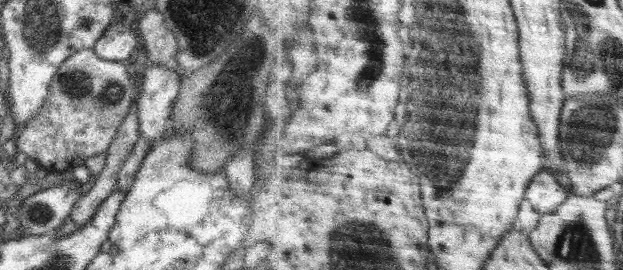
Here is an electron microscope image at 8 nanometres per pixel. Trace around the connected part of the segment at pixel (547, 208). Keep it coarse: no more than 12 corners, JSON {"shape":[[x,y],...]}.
{"shape":[[545,169],[526,200],[544,217],[558,211],[571,190]]}

